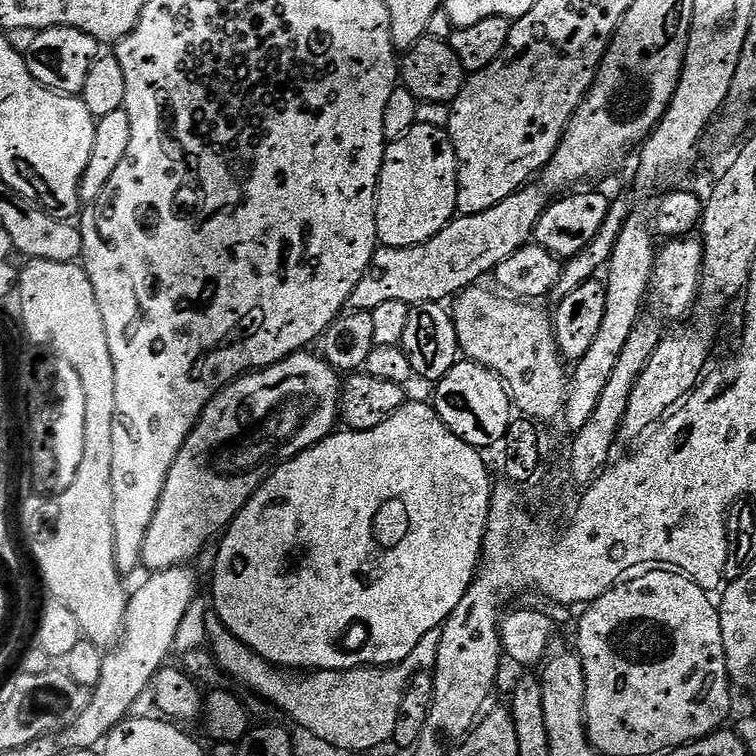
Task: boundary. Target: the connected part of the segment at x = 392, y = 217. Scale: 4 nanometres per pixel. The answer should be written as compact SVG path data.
M417 122L415 126L384 149L380 184L376 188L376 238L385 248L413 248L434 238L457 215L458 166L452 139L436 124Z

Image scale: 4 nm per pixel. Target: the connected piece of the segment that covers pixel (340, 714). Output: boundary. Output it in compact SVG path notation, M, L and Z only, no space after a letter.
M209 614L205 619L210 652L216 663L230 677L245 684L256 696L268 704L281 708L297 728L318 734L322 742L350 750L353 754L380 748L391 741L394 722L398 722L398 710L408 685L417 672L435 669L440 645L440 632L426 634L412 653L400 664L391 666L361 666L346 672L313 671L311 674L286 674L285 669L264 660L252 652L220 621L219 616Z

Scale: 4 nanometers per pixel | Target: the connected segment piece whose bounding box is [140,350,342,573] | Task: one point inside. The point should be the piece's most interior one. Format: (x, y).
(262, 419)

